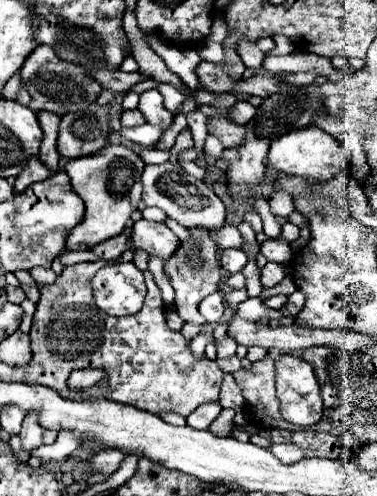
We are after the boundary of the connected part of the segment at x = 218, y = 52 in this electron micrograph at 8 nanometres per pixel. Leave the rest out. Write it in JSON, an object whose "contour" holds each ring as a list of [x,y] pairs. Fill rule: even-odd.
{"contour":[[[207,41],[207,43],[201,43],[199,47],[199,55],[203,61],[213,61],[213,63],[221,63],[223,57],[225,57],[225,49],[221,43],[215,43],[215,41]]]}

